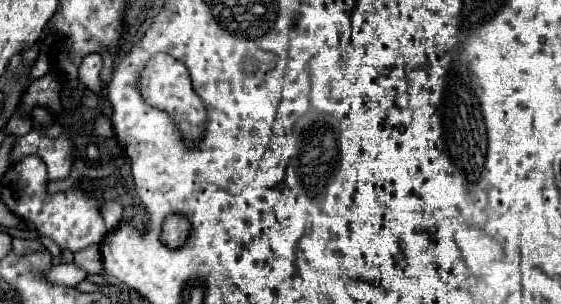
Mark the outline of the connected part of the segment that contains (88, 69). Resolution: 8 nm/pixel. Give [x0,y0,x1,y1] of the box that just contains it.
[80,54,102,94]

